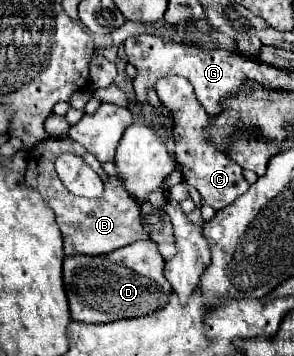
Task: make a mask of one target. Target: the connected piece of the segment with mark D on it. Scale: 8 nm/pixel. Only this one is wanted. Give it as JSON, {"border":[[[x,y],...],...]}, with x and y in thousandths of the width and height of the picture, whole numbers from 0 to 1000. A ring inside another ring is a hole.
{"border":[[[517,674],[456,680],[347,719],[231,719],[218,730],[218,803],[245,893],[306,910],[537,876],[585,826],[585,803],[558,781],[558,725]]]}

